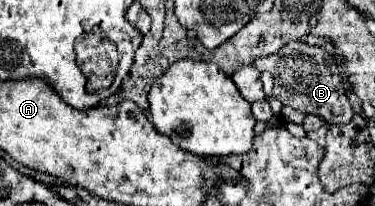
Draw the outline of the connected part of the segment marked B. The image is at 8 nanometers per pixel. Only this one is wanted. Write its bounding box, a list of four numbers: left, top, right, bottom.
[254,42,352,124]

